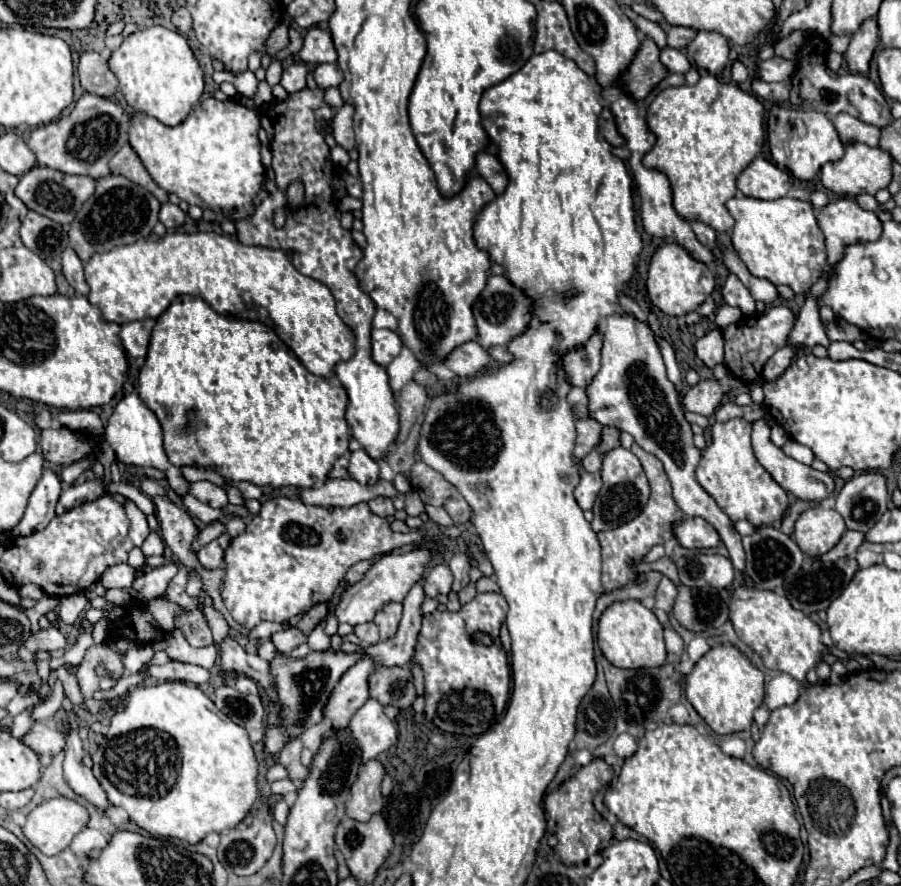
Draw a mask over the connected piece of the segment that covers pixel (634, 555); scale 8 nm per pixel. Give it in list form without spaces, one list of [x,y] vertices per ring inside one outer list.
[[[632,444],[630,448],[638,458],[640,462],[644,462],[644,472],[650,480],[650,488],[652,488],[652,494],[650,494],[650,500],[646,504],[646,508],[630,522],[614,528],[614,530],[606,530],[602,532],[602,558],[604,558],[604,566],[602,566],[602,586],[604,590],[614,590],[614,588],[622,588],[626,582],[634,580],[636,578],[636,572],[630,570],[628,562],[634,560],[634,562],[640,562],[642,556],[652,548],[652,546],[658,546],[658,544],[664,544],[666,540],[672,538],[670,534],[670,524],[672,522],[678,522],[684,518],[684,512],[678,508],[678,504],[672,500],[672,484],[662,468],[662,462],[656,458],[656,456],[650,456],[648,452],[644,452],[638,444]]]

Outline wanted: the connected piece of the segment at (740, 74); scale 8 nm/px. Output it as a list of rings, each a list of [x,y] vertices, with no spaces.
[[[735,61],[731,67],[731,76],[734,82],[742,83],[748,79],[749,73],[740,61]]]

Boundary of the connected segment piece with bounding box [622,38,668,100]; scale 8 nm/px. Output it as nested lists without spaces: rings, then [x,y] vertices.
[[[644,38],[642,48],[634,56],[630,68],[622,74],[622,82],[628,94],[634,96],[636,100],[646,98],[654,90],[654,86],[668,74],[658,54],[660,54],[660,48],[650,38]]]

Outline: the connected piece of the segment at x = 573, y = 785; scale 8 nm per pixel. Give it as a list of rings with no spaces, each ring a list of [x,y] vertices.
[[[594,758],[590,764],[582,766],[576,776],[572,776],[568,782],[564,782],[560,788],[552,790],[546,798],[544,798],[544,808],[546,812],[556,818],[556,838],[558,838],[558,854],[560,860],[566,866],[574,866],[574,864],[584,864],[588,860],[588,856],[604,850],[606,846],[612,844],[612,826],[608,824],[608,820],[604,820],[592,804],[594,794],[612,780],[614,772],[612,766],[608,766],[602,758]]]

